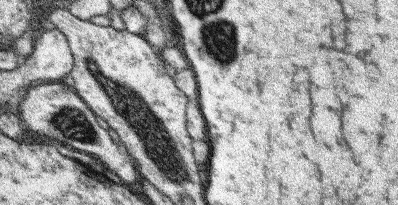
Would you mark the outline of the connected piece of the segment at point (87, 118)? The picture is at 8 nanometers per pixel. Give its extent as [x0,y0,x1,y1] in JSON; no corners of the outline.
[18,81,138,183]

